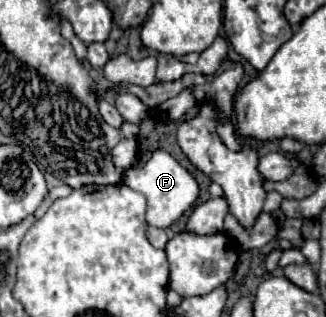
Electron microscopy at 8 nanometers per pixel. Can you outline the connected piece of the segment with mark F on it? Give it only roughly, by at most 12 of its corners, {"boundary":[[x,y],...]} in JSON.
{"boundary":[[162,148],[126,168],[122,184],[146,196],[150,226],[168,228],[198,184]]}

